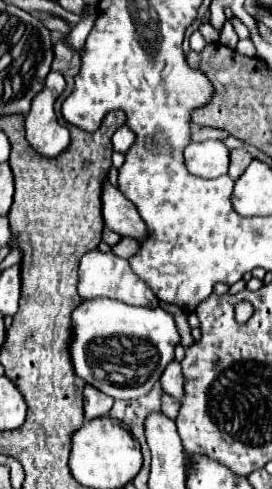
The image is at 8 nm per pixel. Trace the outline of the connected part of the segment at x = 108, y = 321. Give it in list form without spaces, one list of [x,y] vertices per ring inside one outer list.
[[[99,298],[85,300],[73,312],[73,342],[71,342],[71,360],[75,374],[81,376],[87,384],[99,388],[111,398],[135,400],[147,396],[155,382],[159,382],[167,364],[175,358],[175,346],[181,342],[181,336],[175,326],[175,318],[163,308],[139,308],[119,300]]]

